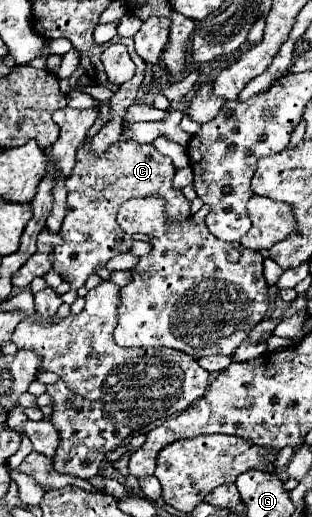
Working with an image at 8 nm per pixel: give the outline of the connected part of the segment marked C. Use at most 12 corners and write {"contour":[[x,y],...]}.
{"contour":[[120,136],[78,148],[66,178],[64,244],[54,272],[82,288],[132,238],[116,212],[162,196],[174,220],[190,202],[154,144]]}

